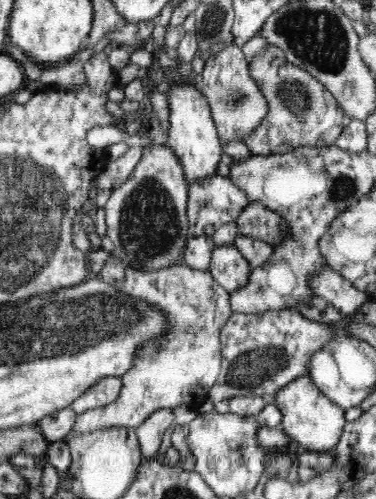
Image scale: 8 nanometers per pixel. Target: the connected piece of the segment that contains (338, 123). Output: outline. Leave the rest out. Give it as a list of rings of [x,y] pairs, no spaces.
[[[268,45],[260,49],[254,57],[248,58],[249,74],[254,79],[268,102],[268,113],[256,129],[244,135],[244,143],[253,154],[280,155],[300,147],[324,147],[335,144],[346,123],[346,115],[336,98],[311,73],[286,60],[284,52],[276,46]]]

